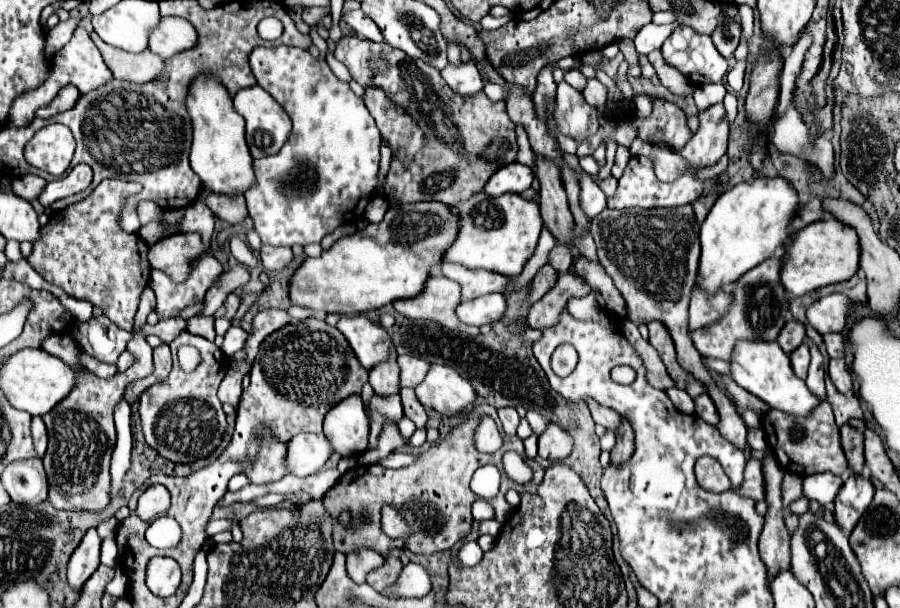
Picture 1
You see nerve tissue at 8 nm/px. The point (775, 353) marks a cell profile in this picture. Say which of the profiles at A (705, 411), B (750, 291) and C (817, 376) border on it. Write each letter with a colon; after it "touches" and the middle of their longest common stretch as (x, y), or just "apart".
A: apart
B: touches (748, 340)
C: touches (811, 390)

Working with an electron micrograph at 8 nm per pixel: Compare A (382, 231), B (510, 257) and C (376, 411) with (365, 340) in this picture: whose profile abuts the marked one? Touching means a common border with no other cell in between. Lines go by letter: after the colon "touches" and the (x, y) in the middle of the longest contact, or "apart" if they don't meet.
A: touches (354, 314)
B: apart
C: apart

